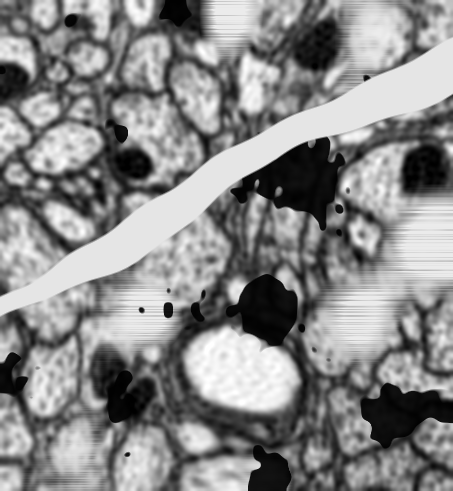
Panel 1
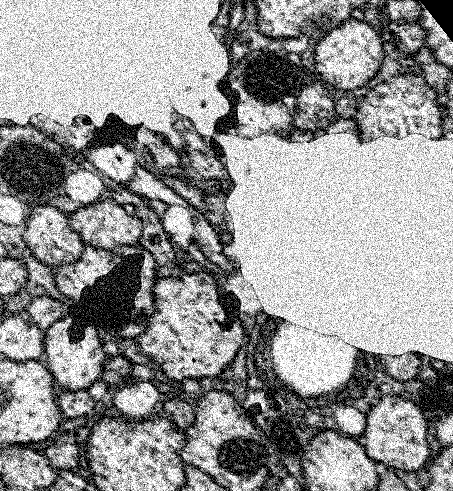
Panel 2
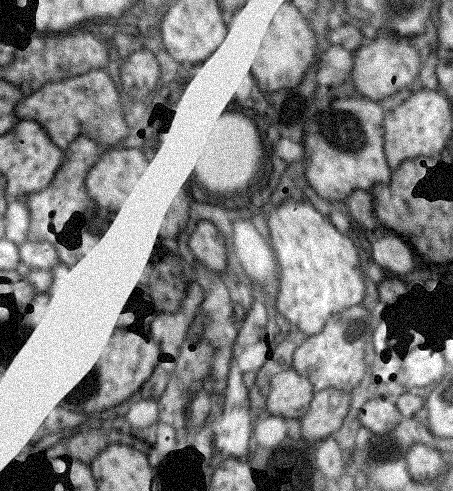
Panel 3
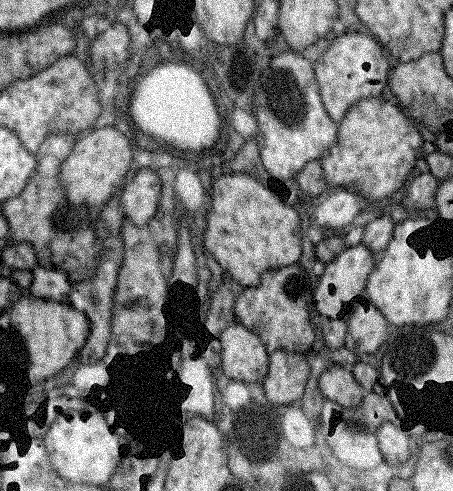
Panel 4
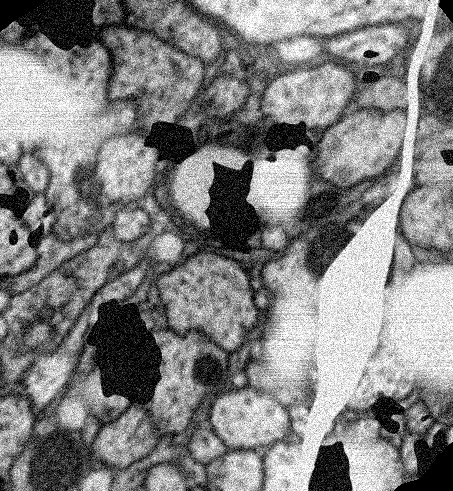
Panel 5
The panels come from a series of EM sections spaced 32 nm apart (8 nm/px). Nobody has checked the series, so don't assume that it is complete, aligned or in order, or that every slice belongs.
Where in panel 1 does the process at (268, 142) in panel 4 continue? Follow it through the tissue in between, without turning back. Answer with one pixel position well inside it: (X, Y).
(108, 353)

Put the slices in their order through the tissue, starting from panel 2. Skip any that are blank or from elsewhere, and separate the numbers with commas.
2, 3, 5, 4, 1

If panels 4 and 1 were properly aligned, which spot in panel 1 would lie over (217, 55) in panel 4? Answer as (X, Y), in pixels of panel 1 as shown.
(159, 411)

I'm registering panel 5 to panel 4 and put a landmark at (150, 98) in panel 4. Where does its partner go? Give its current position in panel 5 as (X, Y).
(199, 167)

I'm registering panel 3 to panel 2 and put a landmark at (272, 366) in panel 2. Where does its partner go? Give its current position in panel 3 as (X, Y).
(256, 166)

